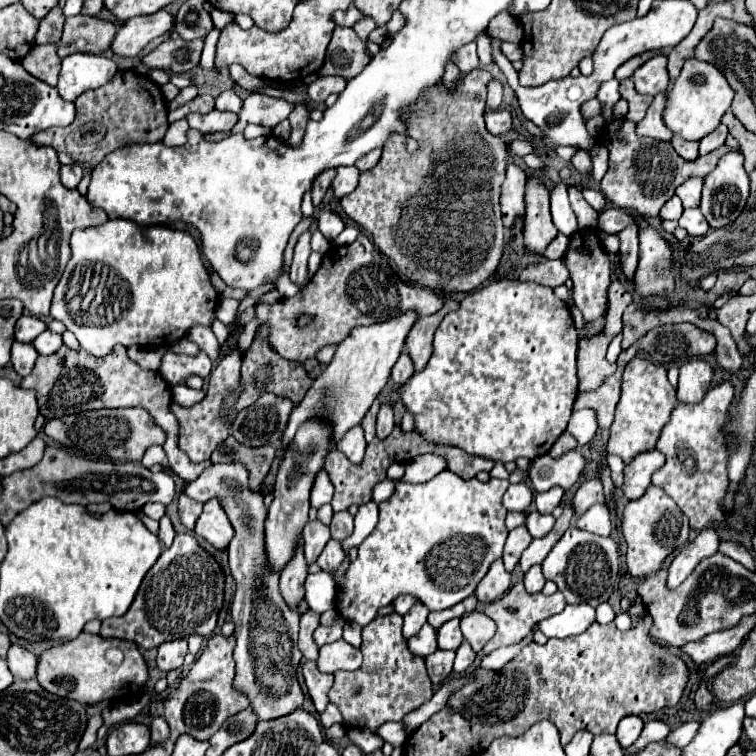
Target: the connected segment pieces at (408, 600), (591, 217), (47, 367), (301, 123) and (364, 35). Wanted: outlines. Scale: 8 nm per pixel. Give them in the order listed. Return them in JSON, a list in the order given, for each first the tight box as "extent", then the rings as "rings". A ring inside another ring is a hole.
[{"extent":[392,596,418,616],"rings":[[[398,596],[392,604],[394,604],[394,610],[404,616],[416,602],[418,602],[418,598],[414,598],[414,596]]]},{"extent":[568,186,598,224],"rings":[[[570,186],[568,192],[570,192],[572,208],[574,208],[576,216],[578,216],[578,224],[588,224],[588,222],[590,222],[590,224],[598,224],[598,212],[592,210],[592,206],[584,202],[582,192],[580,192],[578,188],[574,188],[574,186]]]},{"extent":[20,346,212,482],"rings":[[[62,346],[52,356],[40,356],[32,374],[26,376],[20,384],[22,388],[32,388],[38,394],[40,414],[44,418],[62,418],[66,414],[78,414],[84,410],[98,410],[98,408],[144,408],[150,412],[154,422],[166,432],[164,452],[170,462],[170,470],[180,476],[182,480],[190,482],[196,480],[204,468],[212,462],[194,464],[182,454],[178,448],[178,420],[170,410],[172,404],[172,388],[164,382],[160,372],[140,370],[136,362],[132,362],[126,354],[126,346],[114,346],[114,350],[104,358],[94,358],[84,350],[70,350]]]},{"extent":[288,102,310,146],"rings":[[[296,102],[294,104],[294,110],[288,116],[288,120],[292,124],[292,134],[288,138],[288,144],[290,146],[298,146],[302,142],[302,138],[304,138],[306,124],[310,120],[310,108],[306,104],[302,104],[302,102]]]},{"extent":[354,18,376,42],"rings":[[[362,18],[362,22],[358,22],[358,26],[354,26],[354,32],[358,34],[358,38],[362,40],[362,42],[366,42],[368,40],[368,36],[370,36],[370,32],[376,28],[376,24],[372,22],[372,18]]]}]

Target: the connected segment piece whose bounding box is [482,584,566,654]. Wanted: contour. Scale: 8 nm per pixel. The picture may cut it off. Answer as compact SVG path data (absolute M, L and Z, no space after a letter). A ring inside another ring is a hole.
M516 584L516 586L510 588L502 598L498 598L498 600L494 600L494 602L490 602L490 604L486 606L484 614L490 616L490 618L496 622L498 630L496 630L494 638L492 638L482 650L484 650L486 654L490 654L492 650L496 650L496 648L500 648L500 646L510 646L510 644L520 642L520 640L530 632L530 628L532 628L536 622L540 622L540 620L544 620L544 618L550 618L550 616L554 616L554 614L558 614L558 612L562 612L564 606L566 606L566 600L564 600L564 596L562 596L560 592L556 592L556 594L552 594L552 596L544 596L542 592L538 592L538 594L528 594L522 584Z

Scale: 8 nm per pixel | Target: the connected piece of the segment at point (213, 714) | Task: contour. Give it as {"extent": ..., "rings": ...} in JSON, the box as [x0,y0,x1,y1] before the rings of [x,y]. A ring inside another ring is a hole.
{"extent":[164,634,248,742],"rings":[[[216,634],[208,640],[206,648],[192,664],[190,672],[178,684],[174,692],[164,702],[164,718],[170,724],[170,742],[176,742],[180,734],[190,734],[198,740],[208,740],[218,728],[234,714],[248,708],[248,698],[232,688],[234,680],[234,636],[224,638]]]}

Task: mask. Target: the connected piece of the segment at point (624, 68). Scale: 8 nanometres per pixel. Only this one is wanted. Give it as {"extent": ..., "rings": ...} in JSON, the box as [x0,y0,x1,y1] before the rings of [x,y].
{"extent":[616,50,664,80],"rings":[[[656,50],[656,52],[644,52],[644,54],[638,54],[638,56],[630,58],[630,62],[624,62],[624,64],[616,70],[616,78],[618,78],[618,80],[630,78],[638,66],[642,66],[646,60],[650,60],[650,58],[656,56],[656,54],[664,54],[664,52],[662,52],[662,50],[660,50],[660,52],[658,52],[658,50]]]}

